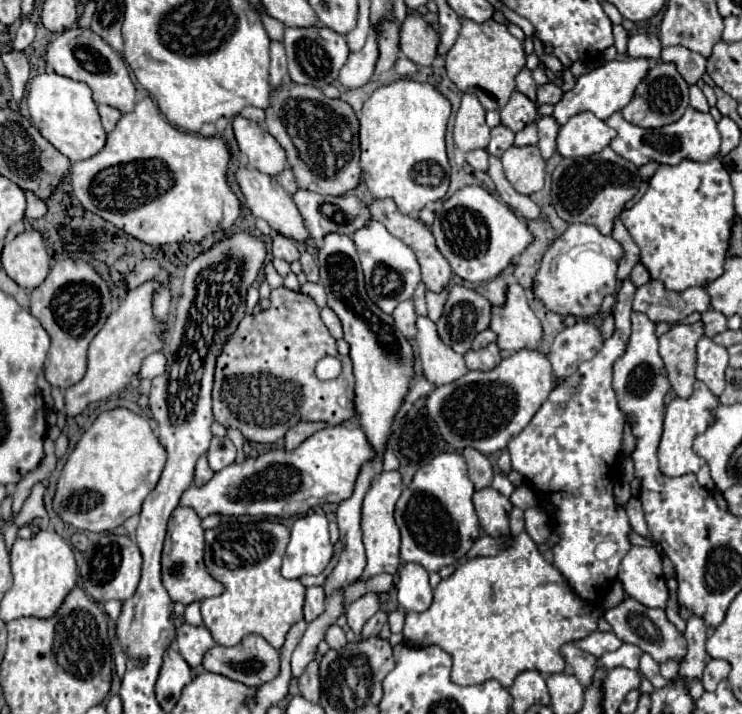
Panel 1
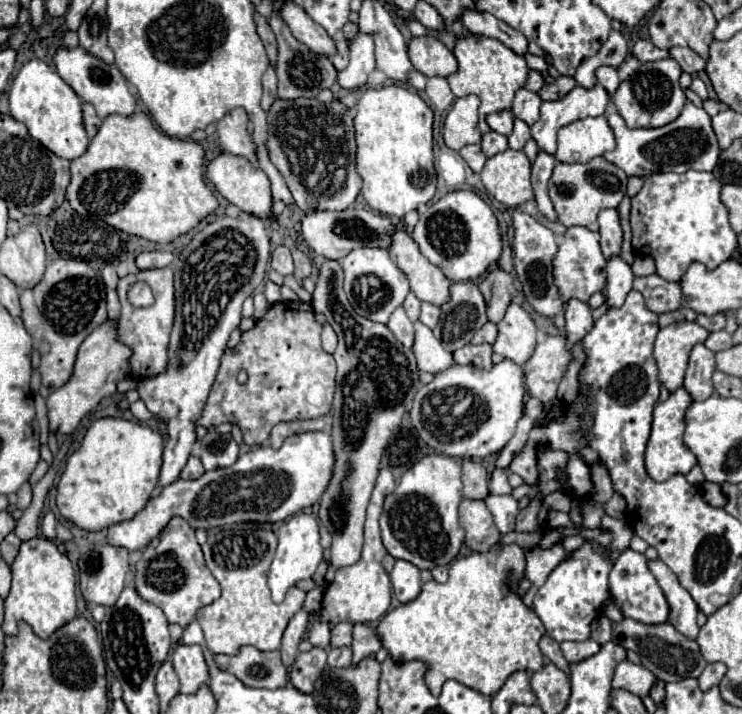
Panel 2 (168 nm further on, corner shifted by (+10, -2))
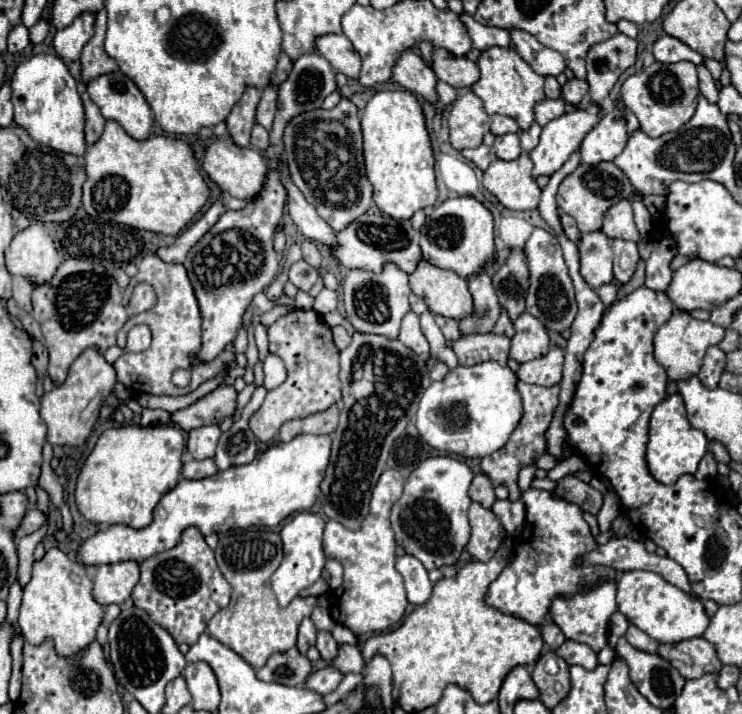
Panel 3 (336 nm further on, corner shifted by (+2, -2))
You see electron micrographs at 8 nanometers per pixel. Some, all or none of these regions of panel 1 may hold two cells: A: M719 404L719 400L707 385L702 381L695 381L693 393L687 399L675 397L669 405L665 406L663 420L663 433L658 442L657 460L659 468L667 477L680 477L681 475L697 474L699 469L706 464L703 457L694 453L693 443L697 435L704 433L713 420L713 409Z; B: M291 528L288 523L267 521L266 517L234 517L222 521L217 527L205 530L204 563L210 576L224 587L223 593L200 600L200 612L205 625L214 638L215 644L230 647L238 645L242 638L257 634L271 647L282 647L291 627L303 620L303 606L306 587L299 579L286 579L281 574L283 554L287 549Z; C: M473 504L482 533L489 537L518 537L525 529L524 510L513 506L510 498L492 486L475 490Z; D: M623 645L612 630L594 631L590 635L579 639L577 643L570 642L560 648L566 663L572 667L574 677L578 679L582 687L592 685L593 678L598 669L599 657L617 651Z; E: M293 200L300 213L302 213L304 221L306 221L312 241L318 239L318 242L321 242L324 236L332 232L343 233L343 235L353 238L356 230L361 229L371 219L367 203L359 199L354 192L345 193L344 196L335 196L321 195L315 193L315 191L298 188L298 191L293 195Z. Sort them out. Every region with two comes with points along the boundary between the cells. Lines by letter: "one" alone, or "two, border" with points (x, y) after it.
A: one
B: one
C: two, border (513, 506), (508, 515), (510, 536)
D: two, border (575, 643), (587, 652), (598, 658)
E: one

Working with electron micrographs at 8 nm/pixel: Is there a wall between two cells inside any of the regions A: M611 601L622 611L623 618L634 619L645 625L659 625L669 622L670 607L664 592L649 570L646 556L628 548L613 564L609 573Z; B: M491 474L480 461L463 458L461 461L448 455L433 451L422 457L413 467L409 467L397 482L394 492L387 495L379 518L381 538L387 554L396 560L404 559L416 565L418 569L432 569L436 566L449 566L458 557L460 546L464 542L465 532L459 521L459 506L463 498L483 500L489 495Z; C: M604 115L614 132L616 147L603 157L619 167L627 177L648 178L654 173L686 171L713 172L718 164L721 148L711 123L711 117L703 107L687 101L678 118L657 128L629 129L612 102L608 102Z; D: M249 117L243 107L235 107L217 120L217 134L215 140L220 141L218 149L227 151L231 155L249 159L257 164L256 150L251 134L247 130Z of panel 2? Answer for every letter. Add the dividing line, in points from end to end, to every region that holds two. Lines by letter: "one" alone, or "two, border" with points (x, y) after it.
A: one
B: two, border (460, 461), (461, 479), (463, 497)
C: one
D: one

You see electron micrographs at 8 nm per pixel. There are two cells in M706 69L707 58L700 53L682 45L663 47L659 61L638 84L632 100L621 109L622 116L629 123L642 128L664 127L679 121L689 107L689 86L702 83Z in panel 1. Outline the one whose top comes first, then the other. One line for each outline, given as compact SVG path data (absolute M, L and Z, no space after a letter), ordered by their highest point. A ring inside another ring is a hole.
M682 45L663 47L659 58L663 63L673 63L689 86L702 83L707 69L707 58Z
M656 61L650 68L646 77L638 84L634 97L628 105L621 109L622 116L626 121L642 128L657 128L670 125L682 118L689 107L689 85L676 70L673 63Z

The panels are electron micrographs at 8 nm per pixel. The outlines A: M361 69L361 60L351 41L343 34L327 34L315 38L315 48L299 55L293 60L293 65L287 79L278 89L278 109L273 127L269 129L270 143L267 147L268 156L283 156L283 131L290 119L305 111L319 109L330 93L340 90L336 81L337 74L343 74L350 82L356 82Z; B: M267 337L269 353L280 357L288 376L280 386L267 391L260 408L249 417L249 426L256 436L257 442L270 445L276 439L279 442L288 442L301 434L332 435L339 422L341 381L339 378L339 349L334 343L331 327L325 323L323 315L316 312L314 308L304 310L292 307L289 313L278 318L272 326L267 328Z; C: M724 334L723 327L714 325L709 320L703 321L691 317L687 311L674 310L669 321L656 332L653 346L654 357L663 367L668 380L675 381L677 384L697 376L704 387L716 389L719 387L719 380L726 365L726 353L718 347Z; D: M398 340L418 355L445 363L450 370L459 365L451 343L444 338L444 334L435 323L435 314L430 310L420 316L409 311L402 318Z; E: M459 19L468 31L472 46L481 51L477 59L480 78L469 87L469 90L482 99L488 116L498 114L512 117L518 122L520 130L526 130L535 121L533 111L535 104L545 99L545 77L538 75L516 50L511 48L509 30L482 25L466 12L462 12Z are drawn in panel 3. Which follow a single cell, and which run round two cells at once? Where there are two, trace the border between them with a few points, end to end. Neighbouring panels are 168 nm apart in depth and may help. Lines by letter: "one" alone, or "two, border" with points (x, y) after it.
A: two, border (314, 50), (321, 54), (337, 73)
B: two, border (339, 405), (334, 403), (319, 412), (287, 420), (279, 428), (277, 439)
C: two, border (717, 346), (711, 345), (705, 351), (697, 375)
D: two, border (419, 316), (419, 324), (428, 344), (428, 355)
E: two, border (510, 47), (494, 44), (486, 47), (481, 52)

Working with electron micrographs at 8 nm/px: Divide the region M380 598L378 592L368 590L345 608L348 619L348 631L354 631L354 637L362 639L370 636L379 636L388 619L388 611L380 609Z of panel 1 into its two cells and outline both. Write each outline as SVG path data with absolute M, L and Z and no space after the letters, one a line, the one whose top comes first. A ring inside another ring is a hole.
M368 590L362 597L359 597L345 608L348 619L348 631L354 631L354 637L360 637L365 623L380 610L380 598L378 592Z
M384 609L378 610L376 614L365 623L364 628L361 631L360 637L362 639L370 637L370 636L379 636L379 633L384 627L384 624L388 619L388 611L384 611Z

